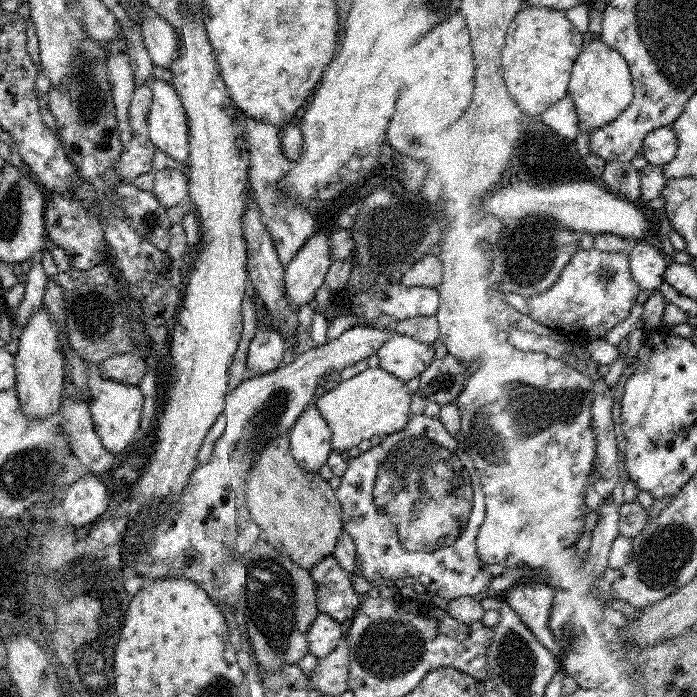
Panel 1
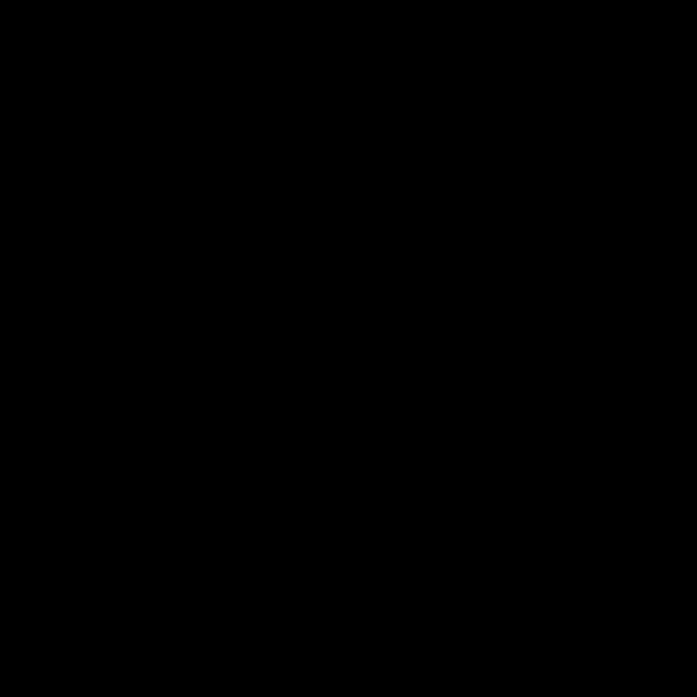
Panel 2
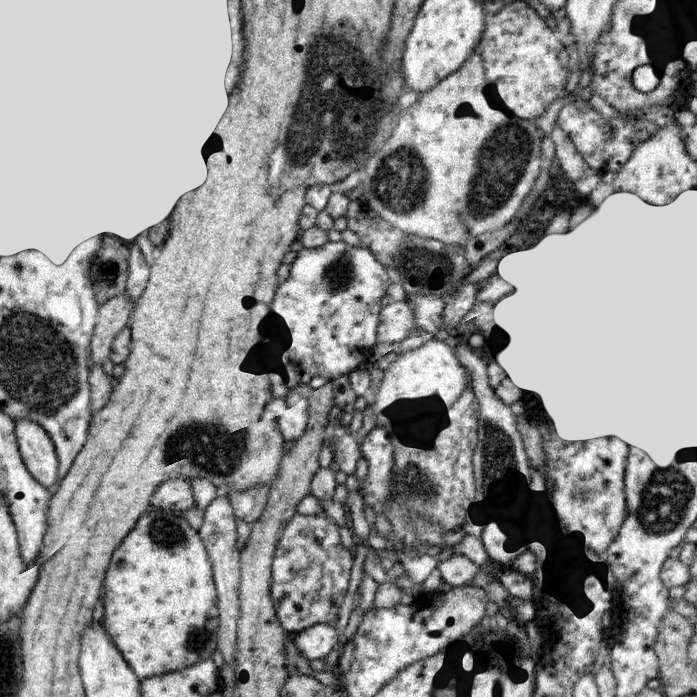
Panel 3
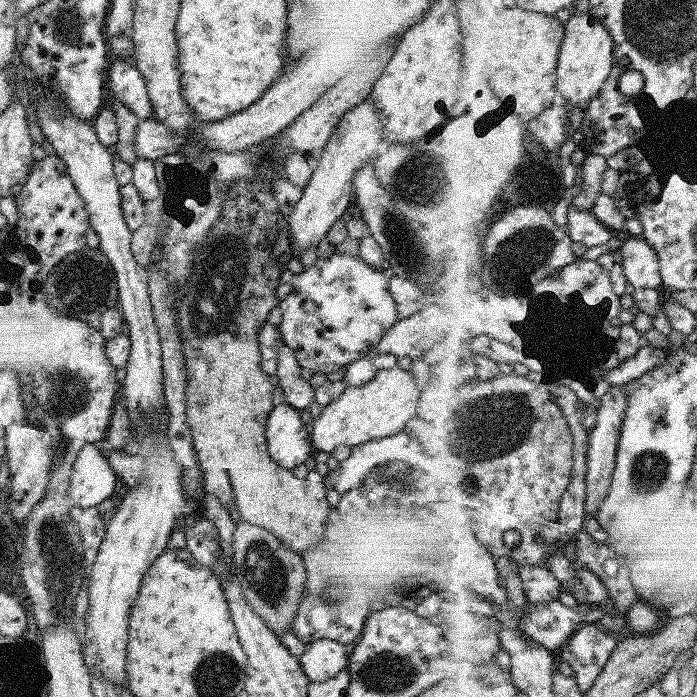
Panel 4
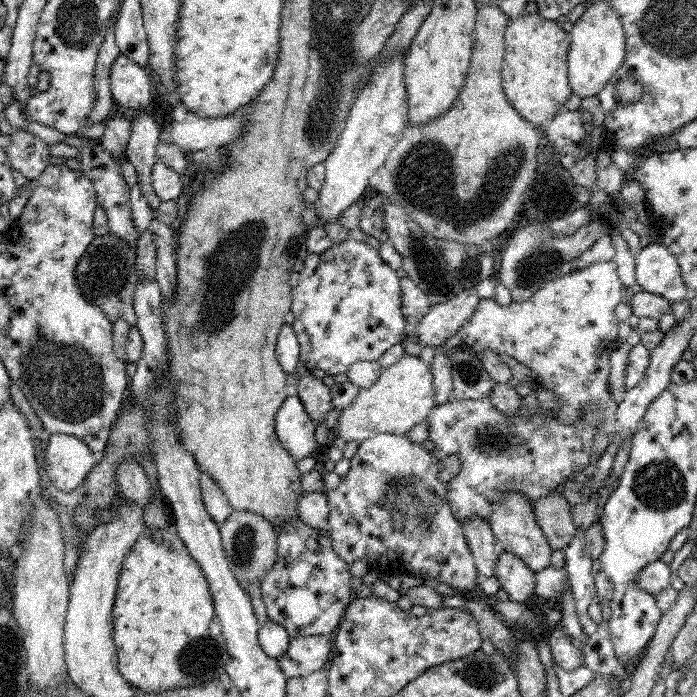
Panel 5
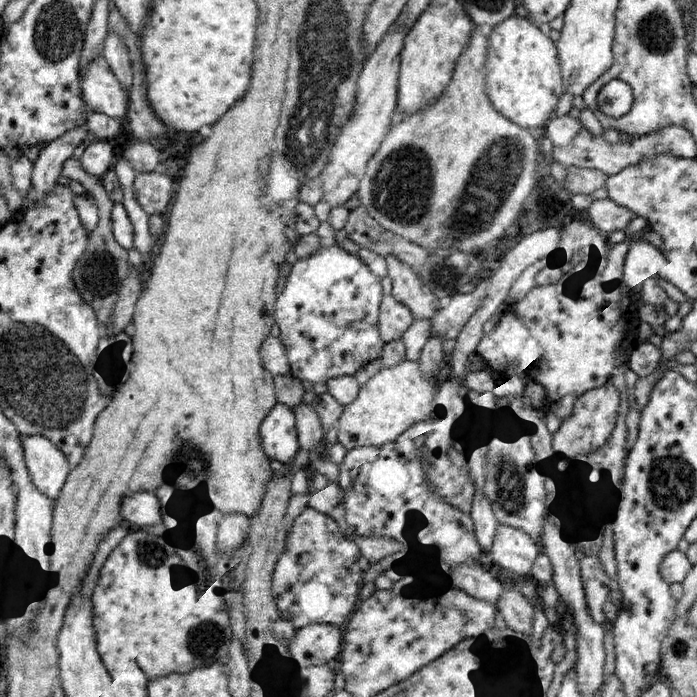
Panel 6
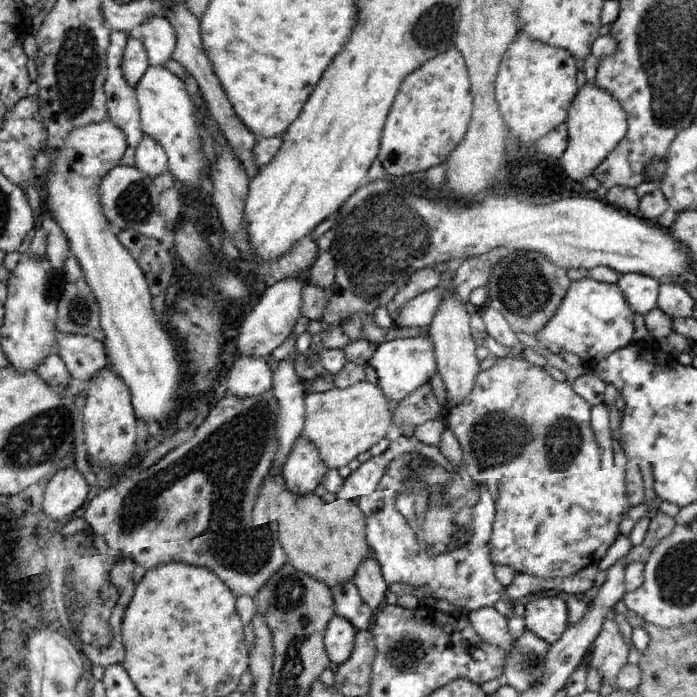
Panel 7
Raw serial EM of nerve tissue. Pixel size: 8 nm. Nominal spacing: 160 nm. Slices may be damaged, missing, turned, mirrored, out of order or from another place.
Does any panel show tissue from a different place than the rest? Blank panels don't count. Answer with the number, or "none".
none

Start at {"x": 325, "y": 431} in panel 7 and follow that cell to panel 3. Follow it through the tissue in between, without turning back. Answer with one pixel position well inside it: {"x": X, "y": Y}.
{"x": 429, "y": 381}

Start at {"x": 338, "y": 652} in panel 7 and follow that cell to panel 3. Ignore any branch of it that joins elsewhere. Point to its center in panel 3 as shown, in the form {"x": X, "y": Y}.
{"x": 316, "y": 643}

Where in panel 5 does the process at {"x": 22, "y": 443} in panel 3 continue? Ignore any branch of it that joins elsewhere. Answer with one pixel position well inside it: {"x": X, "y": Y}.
{"x": 69, "y": 461}

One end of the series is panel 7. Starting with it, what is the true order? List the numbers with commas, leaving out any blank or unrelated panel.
7, 1, 4, 5, 6, 3

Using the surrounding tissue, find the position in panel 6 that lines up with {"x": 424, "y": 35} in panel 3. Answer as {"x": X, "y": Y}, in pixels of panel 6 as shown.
{"x": 421, "y": 40}

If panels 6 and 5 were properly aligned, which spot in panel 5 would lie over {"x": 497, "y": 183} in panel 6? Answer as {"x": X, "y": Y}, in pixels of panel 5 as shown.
{"x": 509, "y": 173}

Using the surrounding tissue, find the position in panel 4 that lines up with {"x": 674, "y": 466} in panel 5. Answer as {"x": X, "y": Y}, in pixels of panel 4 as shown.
{"x": 661, "y": 456}

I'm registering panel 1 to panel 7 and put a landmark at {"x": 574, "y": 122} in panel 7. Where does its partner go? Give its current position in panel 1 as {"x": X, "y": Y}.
{"x": 582, "y": 97}

